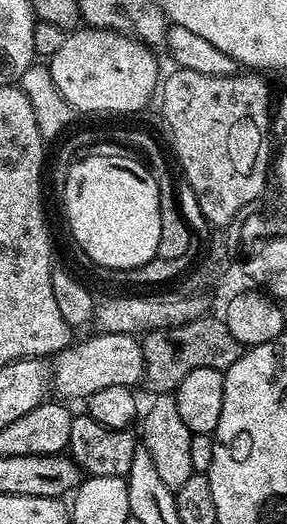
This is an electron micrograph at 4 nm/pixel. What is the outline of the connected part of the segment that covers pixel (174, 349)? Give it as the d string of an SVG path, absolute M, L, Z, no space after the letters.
M205 317L183 323L177 327L168 327L165 331L149 331L143 336L144 378L152 393L172 393L176 386L186 377L186 373L194 373L194 369L218 369L227 371L242 353L242 346L234 339L223 318Z

